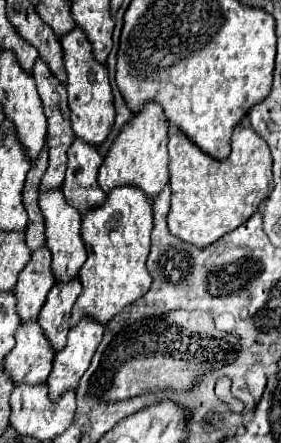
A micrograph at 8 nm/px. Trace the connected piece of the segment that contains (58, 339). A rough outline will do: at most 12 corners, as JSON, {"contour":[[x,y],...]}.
{"contour":[[55,282],[39,324],[55,352],[67,344],[81,282]]}

